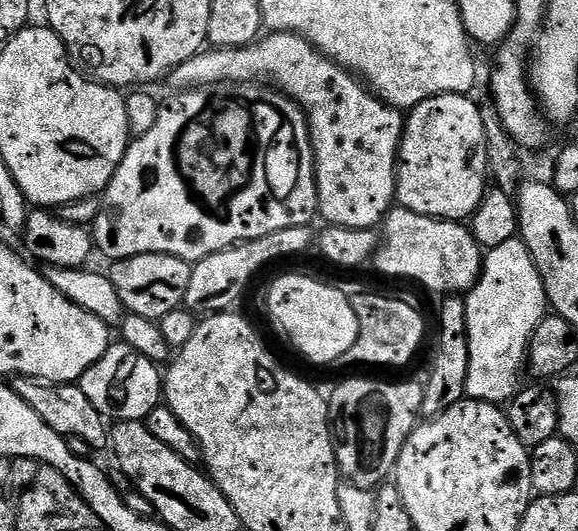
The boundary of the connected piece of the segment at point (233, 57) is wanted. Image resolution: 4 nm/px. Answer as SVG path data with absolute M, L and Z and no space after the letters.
M275 30L272 35L259 38L250 44L249 47L232 47L229 49L206 49L194 55L188 61L184 61L170 72L169 82L175 83L178 89L193 89L195 87L205 87L212 83L261 83L263 85L273 85L282 94L290 96L299 107L306 113L306 126L310 129L310 140L314 146L314 172L316 173L316 185L318 186L318 215L326 218L327 224L336 227L347 227L348 229L374 229L385 220L396 203L398 193L398 150L402 144L402 128L404 126L404 115L399 108L389 107L384 100L378 98L369 86L359 76L349 72L345 67L335 63L332 59L327 59L317 47L314 47L300 35L293 35L290 30Z

